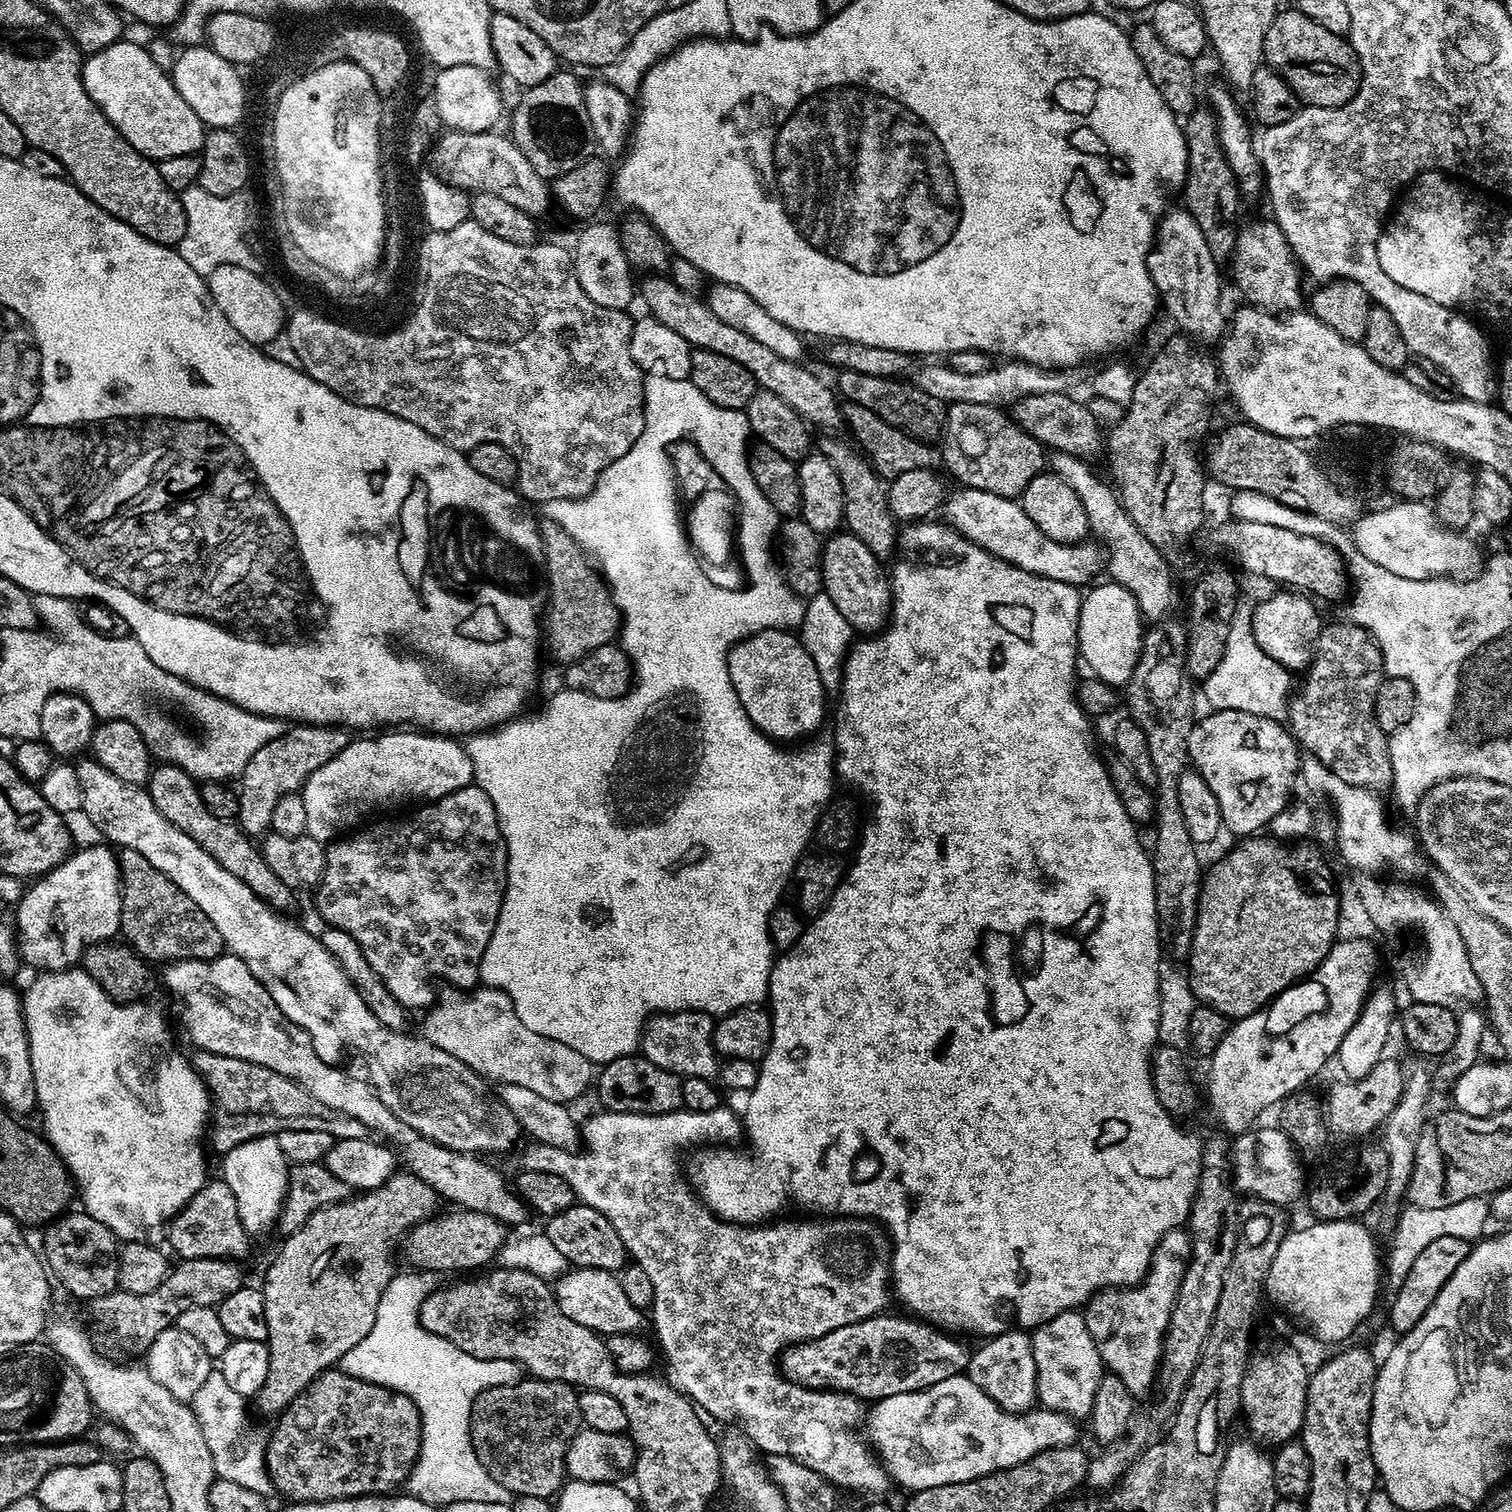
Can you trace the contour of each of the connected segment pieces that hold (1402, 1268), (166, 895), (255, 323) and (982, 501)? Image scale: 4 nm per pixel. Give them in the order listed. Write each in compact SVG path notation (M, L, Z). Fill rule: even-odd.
M1468 1197L1458 1202L1448 1202L1445 1206L1430 1209L1420 1209L1416 1206L1405 1207L1401 1214L1392 1242L1388 1250L1388 1256L1384 1258L1384 1288L1385 1301L1392 1303L1397 1297L1398 1290L1406 1280L1410 1267L1414 1266L1415 1259L1430 1246L1431 1242L1440 1237L1460 1237L1469 1242L1477 1241L1483 1237L1483 1230L1487 1220L1490 1220L1489 1201L1483 1197Z
M129 848L119 853L120 897L122 914L120 932L129 948L145 961L164 960L212 960L225 951L222 934L214 927L214 922L174 886L168 878L146 858Z
M218 266L207 275L206 283L208 294L212 297L213 304L226 319L232 329L242 339L257 346L265 346L276 335L281 335L286 324L286 307L280 301L280 296L253 269L244 267Z
M960 488L942 506L949 525L975 547L985 549L989 555L1004 560L1012 567L1039 576L1043 579L1062 581L1083 587L1102 568L1102 552L1087 542L1059 544L1049 540L1035 526L1019 501L983 491L982 489Z

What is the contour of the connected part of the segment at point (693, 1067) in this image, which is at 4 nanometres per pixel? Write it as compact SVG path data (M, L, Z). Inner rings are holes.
M662 1012L645 1019L639 1051L654 1066L681 1078L712 1080L718 1072L716 1048L712 1045L713 1017L705 1012Z

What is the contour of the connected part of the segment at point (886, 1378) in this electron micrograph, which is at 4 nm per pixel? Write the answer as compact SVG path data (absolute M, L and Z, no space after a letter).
M877 1314L867 1316L846 1326L838 1326L817 1340L808 1343L808 1385L813 1389L832 1389L849 1393L864 1402L875 1402L884 1396L917 1392L934 1386L946 1378L957 1375L965 1367L966 1351L960 1344L932 1344L933 1325L911 1315L888 1316Z

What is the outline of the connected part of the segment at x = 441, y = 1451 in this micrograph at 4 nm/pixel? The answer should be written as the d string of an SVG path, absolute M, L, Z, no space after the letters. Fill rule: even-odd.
M408 1270L405 1276L393 1275L388 1288L382 1294L378 1314L374 1318L374 1326L370 1326L370 1334L354 1346L341 1358L339 1371L347 1372L356 1380L365 1384L377 1384L379 1388L386 1388L393 1394L408 1396L420 1414L420 1452L416 1455L416 1465L412 1468L406 1481L406 1492L409 1496L427 1504L447 1506L458 1502L480 1502L489 1505L505 1499L508 1494L508 1484L500 1484L496 1476L492 1476L492 1468L480 1460L480 1468L472 1464L472 1456L468 1456L468 1436L464 1436L464 1420L468 1420L468 1400L472 1400L472 1392L480 1390L480 1360L470 1357L464 1360L464 1353L460 1355L460 1376L452 1373L452 1368L444 1368L444 1352L448 1352L451 1342L430 1334L420 1325L420 1307L424 1300L416 1298L416 1290L424 1290L428 1286L438 1286L435 1275L421 1270Z

